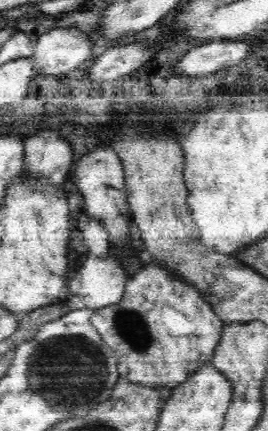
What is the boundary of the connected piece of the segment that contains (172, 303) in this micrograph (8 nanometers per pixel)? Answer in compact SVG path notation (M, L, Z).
M144 264L142 270L127 280L126 292L118 303L93 311L91 323L99 330L104 342L118 357L119 377L149 387L173 387L183 383L204 363L211 363L213 351L221 337L223 322L206 296L194 284L174 278L168 270L158 264Z

